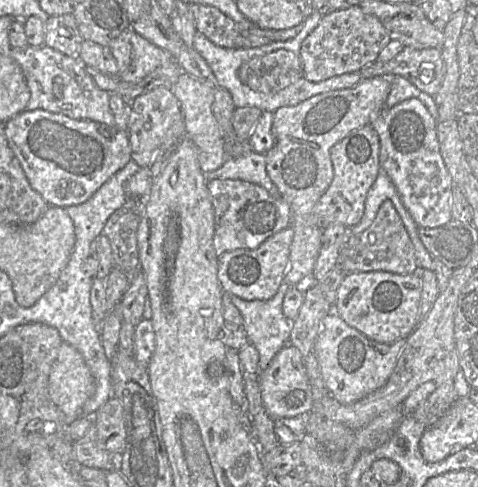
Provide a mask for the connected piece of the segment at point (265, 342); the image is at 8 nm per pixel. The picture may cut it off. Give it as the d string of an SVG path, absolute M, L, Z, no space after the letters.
M282 282L277 293L268 300L243 300L235 295L229 295L232 304L240 311L243 327L251 343L259 354L259 371L264 370L275 354L289 343L292 321L287 319L282 311L283 299L290 285Z

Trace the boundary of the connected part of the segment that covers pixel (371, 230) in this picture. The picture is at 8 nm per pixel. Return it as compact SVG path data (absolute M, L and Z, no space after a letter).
M386 201L380 206L375 220L363 233L359 235L348 233L337 266L346 274L381 271L409 275L420 272L415 260L413 244L391 202Z

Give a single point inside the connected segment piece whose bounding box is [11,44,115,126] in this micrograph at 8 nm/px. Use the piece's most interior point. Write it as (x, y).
(58, 83)

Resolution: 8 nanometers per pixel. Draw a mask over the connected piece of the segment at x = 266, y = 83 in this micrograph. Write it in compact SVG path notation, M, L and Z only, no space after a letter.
M280 49L243 63L238 70L240 81L255 92L273 95L303 77L299 54Z

